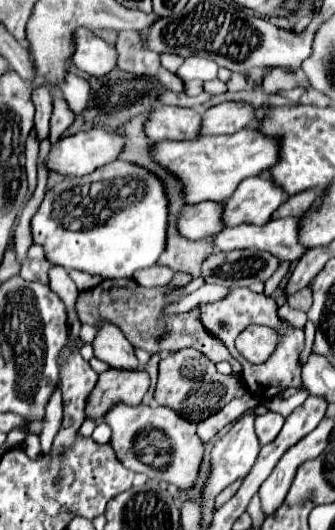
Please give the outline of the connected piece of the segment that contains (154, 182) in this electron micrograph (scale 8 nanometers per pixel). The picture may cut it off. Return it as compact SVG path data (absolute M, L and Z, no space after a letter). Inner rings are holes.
M116 159L96 169L92 175L68 177L52 185L38 213L32 217L34 243L44 245L48 261L60 267L100 275L102 279L132 277L134 271L156 265L162 251L166 251L166 229L168 229L168 195L164 183L146 167L122 159Z

